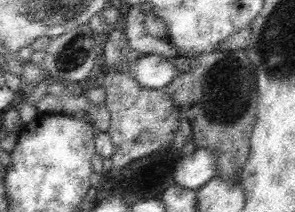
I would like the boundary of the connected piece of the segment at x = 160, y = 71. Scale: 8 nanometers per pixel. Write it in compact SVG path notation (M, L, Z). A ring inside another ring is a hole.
M159 54L141 55L135 66L135 79L143 88L165 88L177 74L173 61Z

